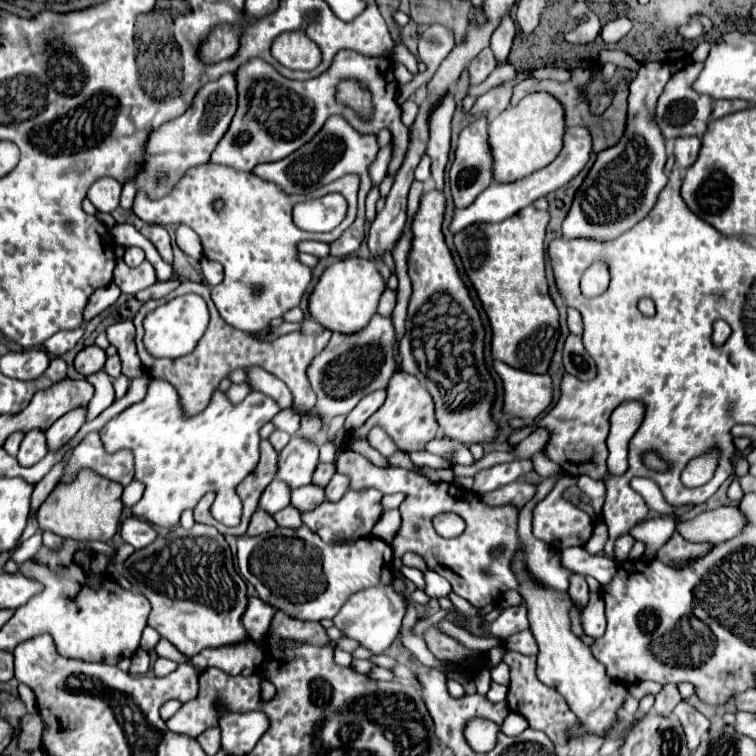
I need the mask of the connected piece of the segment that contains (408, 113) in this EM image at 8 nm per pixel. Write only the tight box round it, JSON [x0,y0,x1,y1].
[401,100,417,126]

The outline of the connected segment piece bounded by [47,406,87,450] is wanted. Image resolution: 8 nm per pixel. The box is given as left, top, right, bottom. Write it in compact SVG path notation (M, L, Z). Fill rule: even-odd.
M87 406L75 408L71 412L67 412L65 416L61 416L49 430L47 430L47 444L49 450L59 450L67 440L71 440L79 428L85 424L87 420Z

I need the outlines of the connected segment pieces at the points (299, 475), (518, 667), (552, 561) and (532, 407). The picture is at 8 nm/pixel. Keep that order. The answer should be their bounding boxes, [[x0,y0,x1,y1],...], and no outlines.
[[277,436,319,488],[503,652,579,744],[519,530,575,590],[495,362,553,422]]

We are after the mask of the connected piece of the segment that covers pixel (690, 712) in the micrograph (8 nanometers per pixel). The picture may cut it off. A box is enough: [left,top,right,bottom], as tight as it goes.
[673,702,711,752]

